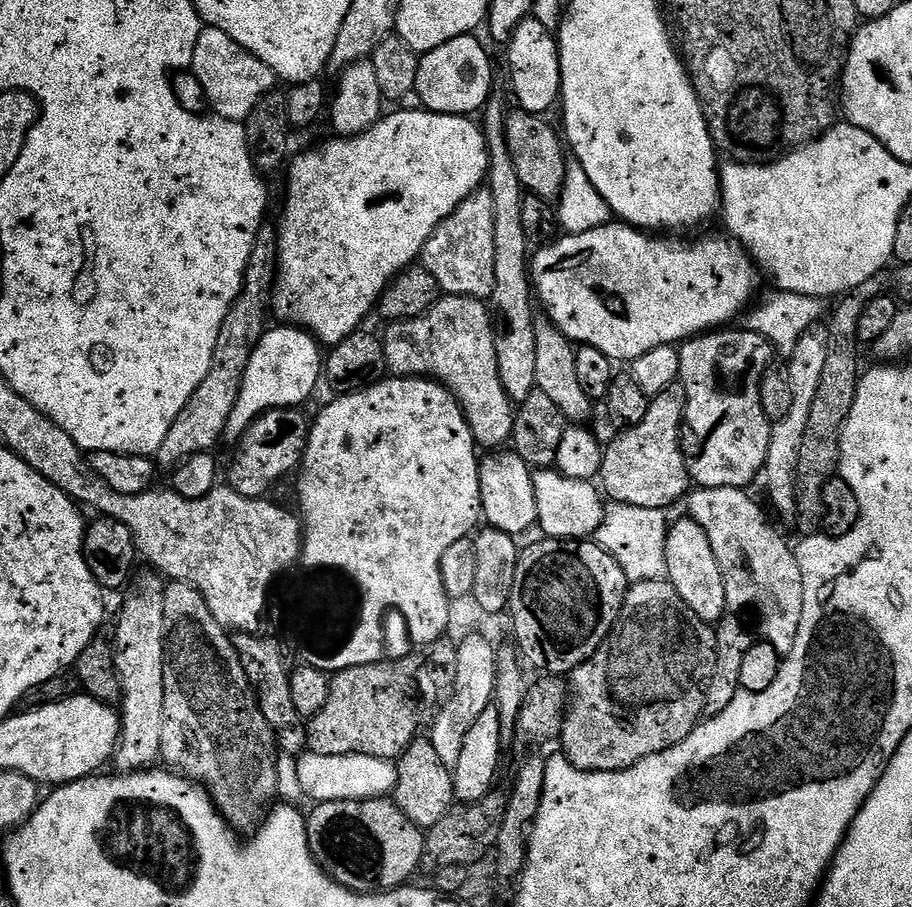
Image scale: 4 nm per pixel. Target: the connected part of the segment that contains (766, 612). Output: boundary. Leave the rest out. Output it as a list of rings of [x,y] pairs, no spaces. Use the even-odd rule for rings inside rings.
[[[700,488],[687,497],[687,515],[706,530],[706,538],[710,538],[710,546],[714,546],[714,558],[718,558],[722,570],[729,609],[740,614],[743,608],[757,608],[763,639],[783,658],[794,650],[798,626],[802,622],[802,570],[793,545],[788,545],[768,525],[763,510],[748,494],[742,488]]]

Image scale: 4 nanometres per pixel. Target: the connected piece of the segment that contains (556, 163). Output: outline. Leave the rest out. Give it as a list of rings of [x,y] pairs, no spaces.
[[[509,111],[506,118],[506,146],[510,150],[510,158],[514,158],[514,170],[518,170],[520,185],[525,193],[556,202],[564,189],[570,160],[561,133],[557,129],[555,132],[544,120],[547,119],[543,115],[534,112]]]

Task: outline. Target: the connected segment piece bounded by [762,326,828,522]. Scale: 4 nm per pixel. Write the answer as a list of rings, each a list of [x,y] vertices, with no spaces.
[[[813,326],[801,337],[792,356],[786,360],[786,366],[790,370],[794,403],[790,405],[790,414],[786,414],[786,418],[772,424],[770,450],[766,454],[762,476],[763,479],[768,479],[768,500],[772,503],[773,510],[788,522],[796,519],[798,450],[802,446],[802,438],[806,438],[806,426],[810,423],[810,410],[813,409],[814,398],[818,395],[818,385],[822,383],[822,370],[826,367],[827,345],[827,327]]]

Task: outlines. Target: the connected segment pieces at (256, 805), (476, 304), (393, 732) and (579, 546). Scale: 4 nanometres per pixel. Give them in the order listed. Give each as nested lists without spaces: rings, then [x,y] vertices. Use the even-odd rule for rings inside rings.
[[[172,582],[164,589],[164,601],[168,639],[164,658],[164,725],[160,747],[163,763],[207,788],[208,795],[229,825],[245,828],[248,834],[255,833],[278,796],[276,735],[274,730],[270,730],[270,722],[266,722],[266,714],[262,714],[250,678],[246,678],[246,670],[242,670],[229,629],[222,627],[218,618],[210,614],[206,598],[202,598],[194,586]]]
[[[445,295],[426,314],[391,325],[383,337],[389,373],[396,378],[435,378],[456,400],[467,418],[477,447],[495,451],[510,441],[514,404],[502,386],[491,309],[472,296]]]
[[[448,638],[435,640],[412,651],[416,652],[397,660],[381,658],[370,666],[341,667],[337,671],[340,673],[331,677],[330,698],[326,698],[326,706],[322,706],[316,717],[308,721],[307,751],[322,755],[372,755],[389,761],[399,758],[417,739],[419,732],[416,731],[424,723],[435,721],[436,713],[447,704],[458,674],[456,644]]]
[[[540,538],[537,544],[525,547],[514,574],[510,605],[519,655],[529,665],[545,668],[545,673],[570,674],[614,631],[629,587],[622,566],[591,539]]]

